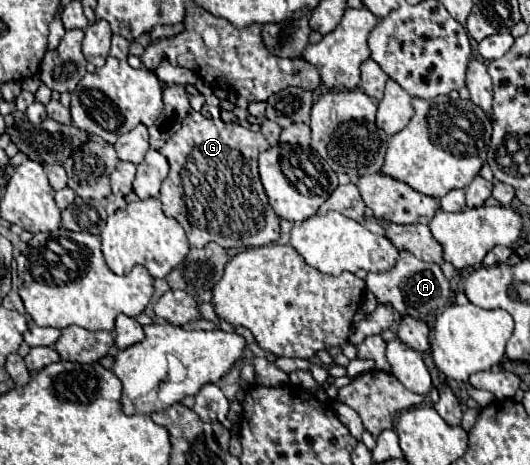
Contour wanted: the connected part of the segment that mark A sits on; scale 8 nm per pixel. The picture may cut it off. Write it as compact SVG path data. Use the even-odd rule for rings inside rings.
M399 252L399 254L401 256L393 270L387 270L381 274L369 274L365 278L367 290L371 290L375 294L379 304L389 304L399 318L411 316L417 320L425 320L429 314L435 314L437 310L441 310L447 304L447 300L451 296L449 280L443 274L439 264L423 262L415 256L411 256L409 252Z

